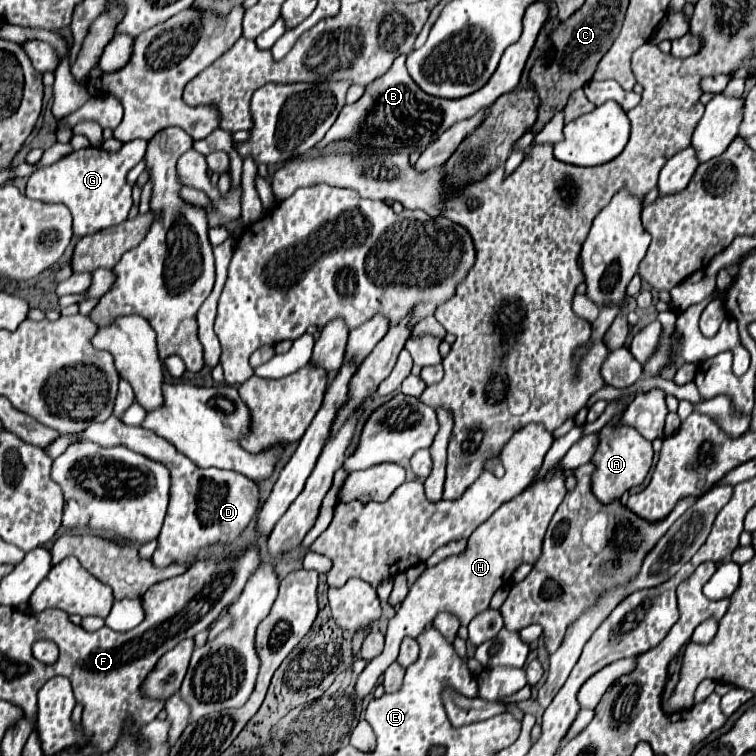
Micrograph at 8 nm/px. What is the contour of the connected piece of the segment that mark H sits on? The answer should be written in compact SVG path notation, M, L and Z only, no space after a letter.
M552 469L538 485L528 487L518 497L502 505L488 521L484 521L468 541L468 549L458 557L448 557L440 561L434 567L426 567L422 575L416 579L416 583L410 587L410 593L400 603L400 609L388 623L386 631L386 647L382 655L378 655L374 661L366 665L366 669L360 673L356 683L356 695L364 697L368 695L378 677L396 661L398 649L404 637L416 639L418 633L424 631L426 623L436 617L440 609L446 609L454 615L458 615L462 625L468 625L478 613L486 611L490 607L492 595L510 581L512 573L522 563L534 563L540 557L542 537L546 533L546 527L562 503L566 495L564 489L564 477L560 469Z

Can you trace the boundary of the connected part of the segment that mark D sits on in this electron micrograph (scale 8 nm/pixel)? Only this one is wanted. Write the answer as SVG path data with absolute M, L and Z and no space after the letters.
M110 417L104 423L90 425L80 433L82 439L98 443L102 447L124 445L152 461L166 465L170 471L170 505L164 519L164 527L158 537L158 549L152 557L154 565L166 567L172 563L194 563L200 549L206 549L212 543L232 543L250 523L258 509L258 485L240 473L220 471L220 469L202 469L194 465L186 455L178 453L174 445L156 437L142 427L130 427Z

